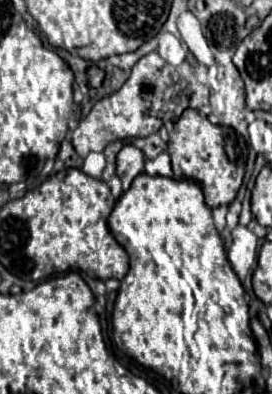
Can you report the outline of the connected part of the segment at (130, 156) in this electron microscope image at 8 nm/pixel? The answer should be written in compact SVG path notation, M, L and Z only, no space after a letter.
M124 145L116 157L116 175L122 181L122 187L128 189L136 175L144 171L144 155L134 145Z

